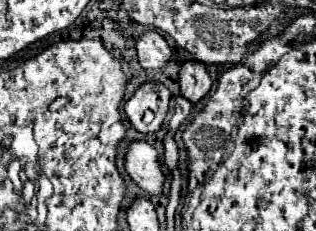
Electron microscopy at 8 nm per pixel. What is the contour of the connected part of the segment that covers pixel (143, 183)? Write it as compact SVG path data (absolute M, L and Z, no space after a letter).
M132 142L126 154L126 172L130 178L148 194L160 196L162 186L164 186L164 170L158 158L158 152L142 142Z

